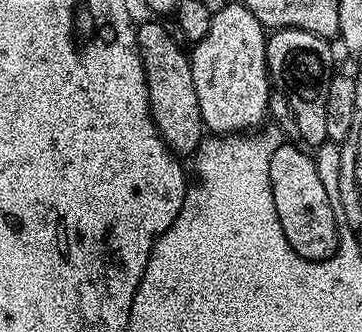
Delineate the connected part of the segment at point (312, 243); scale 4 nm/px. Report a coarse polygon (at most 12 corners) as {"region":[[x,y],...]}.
{"region":[[296,144],[270,156],[286,240],[321,262],[340,245],[317,159]]}

